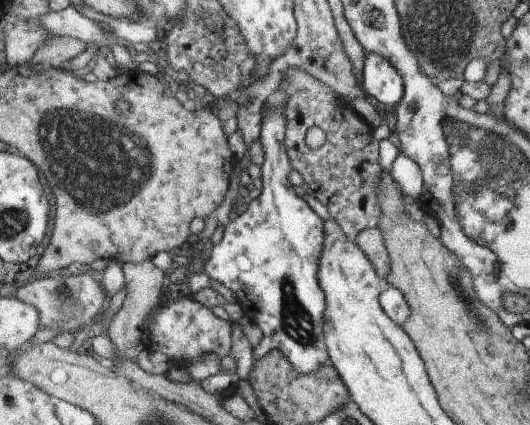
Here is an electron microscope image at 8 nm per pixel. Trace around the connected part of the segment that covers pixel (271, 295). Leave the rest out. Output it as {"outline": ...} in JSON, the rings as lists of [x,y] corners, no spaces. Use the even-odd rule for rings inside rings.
{"outline":[[[283,88],[283,91],[276,90],[262,104],[259,140],[264,145],[266,153],[261,167],[261,194],[260,197],[252,199],[245,212],[237,216],[234,221],[229,221],[223,238],[210,251],[206,261],[206,274],[233,291],[246,315],[254,318],[262,329],[262,341],[253,349],[256,362],[266,357],[272,350],[280,350],[300,373],[308,375],[322,369],[322,365],[332,363],[324,335],[326,293],[318,281],[320,257],[326,241],[324,233],[326,223],[302,197],[294,193],[291,187],[294,185],[288,182],[288,175],[293,169],[284,145],[288,129],[286,103],[290,99],[289,93],[290,89],[286,88]]]}

